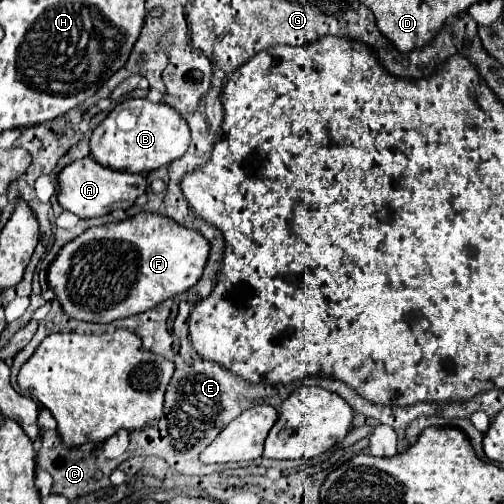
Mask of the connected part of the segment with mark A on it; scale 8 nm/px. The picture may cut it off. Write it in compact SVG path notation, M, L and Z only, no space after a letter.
M92 157L72 161L58 173L60 181L60 193L58 193L58 203L62 209L72 211L80 219L90 219L90 217L102 217L108 213L108 209L130 209L134 201L146 193L148 183L144 175L140 173L124 173L124 171L112 171L108 167L102 167L96 163Z

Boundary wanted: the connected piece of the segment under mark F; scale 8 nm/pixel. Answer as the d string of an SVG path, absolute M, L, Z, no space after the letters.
M140 213L120 223L92 227L66 243L48 269L48 285L72 319L112 323L194 287L202 277L208 251L210 245L198 231L176 225L164 215Z

